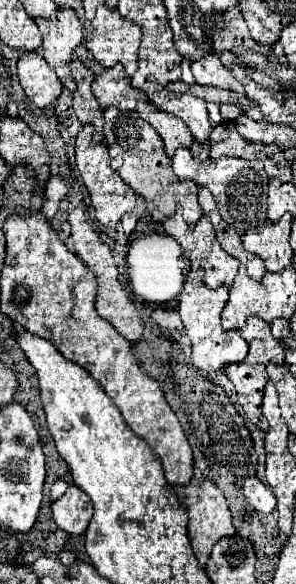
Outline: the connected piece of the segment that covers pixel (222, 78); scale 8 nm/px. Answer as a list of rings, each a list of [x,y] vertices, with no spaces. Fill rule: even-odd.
[[[207,55],[205,59],[195,61],[191,65],[191,71],[193,71],[195,83],[211,85],[211,87],[221,87],[221,89],[229,89],[229,91],[245,95],[243,85],[231,75],[229,69],[223,67],[223,63],[219,61],[217,55]]]

